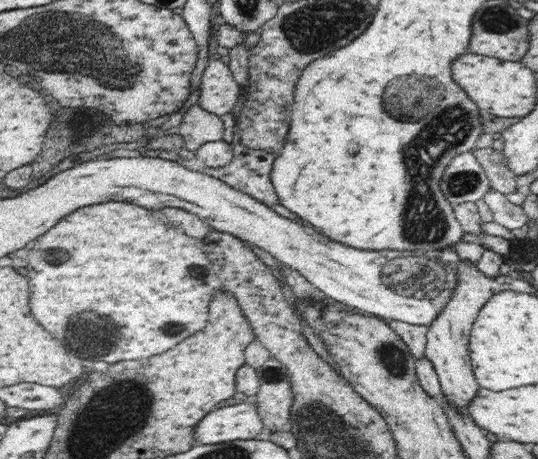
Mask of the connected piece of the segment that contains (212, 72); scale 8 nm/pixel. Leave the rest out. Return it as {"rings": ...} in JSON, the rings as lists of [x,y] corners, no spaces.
{"rings":[[[210,58],[200,80],[200,98],[196,106],[200,106],[209,114],[222,117],[236,111],[241,90],[229,67],[221,60]]]}

